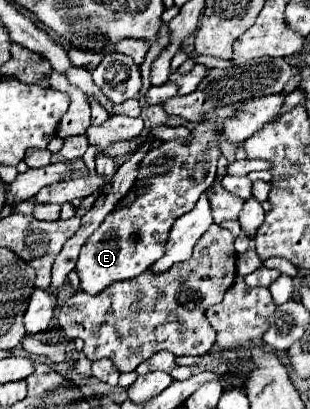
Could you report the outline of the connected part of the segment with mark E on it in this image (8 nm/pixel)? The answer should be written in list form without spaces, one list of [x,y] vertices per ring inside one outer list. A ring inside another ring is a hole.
[[[235,105],[217,107],[203,119],[203,123],[197,125],[197,129],[191,131],[187,141],[165,141],[147,153],[139,165],[137,177],[137,183],[143,183],[143,187],[133,189],[137,197],[127,207],[111,211],[81,249],[75,271],[85,293],[99,295],[99,291],[107,289],[111,283],[133,279],[147,271],[163,255],[171,225],[181,215],[189,213],[195,207],[199,195],[205,193],[215,181],[217,161],[221,157],[219,135],[223,121],[231,119],[235,111]],[[135,233],[137,239],[131,239]]]

